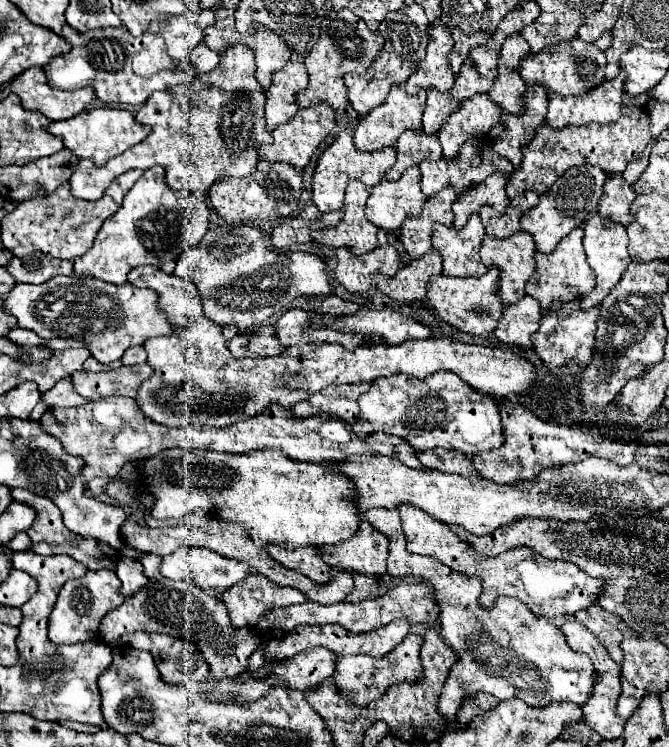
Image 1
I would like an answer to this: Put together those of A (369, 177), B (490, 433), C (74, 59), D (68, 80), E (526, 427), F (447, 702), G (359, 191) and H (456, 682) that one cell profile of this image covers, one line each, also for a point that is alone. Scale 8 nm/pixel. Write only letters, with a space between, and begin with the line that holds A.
A
B
C D
E
F H
G

